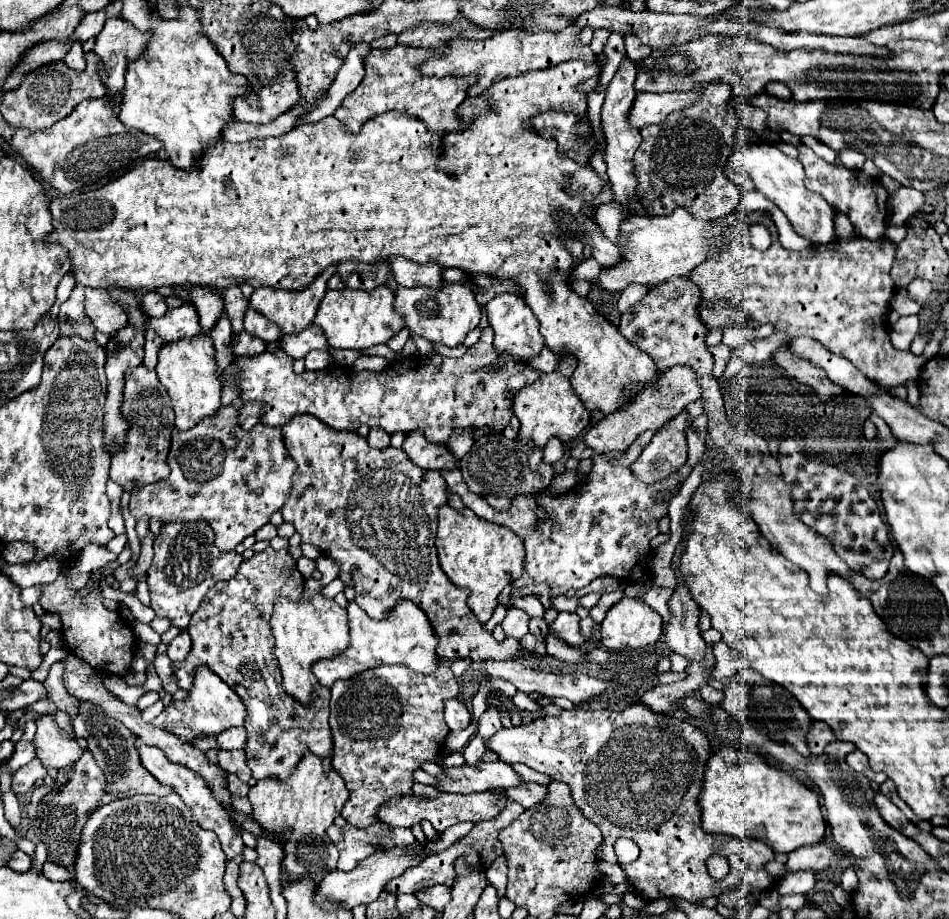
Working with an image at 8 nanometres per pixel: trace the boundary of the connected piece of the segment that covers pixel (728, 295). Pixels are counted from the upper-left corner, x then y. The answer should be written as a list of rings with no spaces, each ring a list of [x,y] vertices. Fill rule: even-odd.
[[[768,221],[768,229],[772,235],[772,245],[766,251],[754,251],[750,243],[746,243],[740,235],[732,235],[732,243],[728,251],[720,251],[716,259],[706,259],[698,265],[690,279],[700,287],[704,299],[728,299],[734,307],[746,311],[750,323],[742,323],[746,327],[772,323],[776,329],[788,333],[788,341],[794,337],[812,337],[820,341],[830,353],[846,357],[852,361],[870,381],[874,381],[880,389],[902,385],[908,379],[918,379],[920,369],[928,361],[924,355],[914,355],[912,351],[896,351],[890,345],[886,319],[890,313],[890,299],[894,295],[894,283],[890,279],[890,267],[894,259],[894,243],[888,239],[870,241],[858,236],[850,241],[832,241],[828,245],[812,245],[804,251],[788,251],[778,243],[776,229]]]

